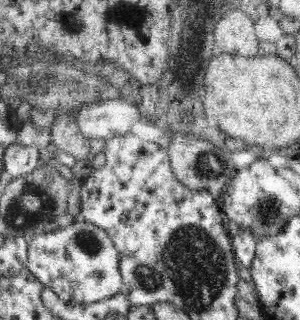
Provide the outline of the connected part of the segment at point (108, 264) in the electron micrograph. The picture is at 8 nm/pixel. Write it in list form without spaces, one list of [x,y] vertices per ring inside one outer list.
[[[78,219],[69,226],[61,227],[53,232],[35,234],[27,245],[27,269],[42,284],[51,287],[62,297],[80,301],[100,301],[120,290],[122,276],[120,273],[121,255],[109,234],[94,224]]]

